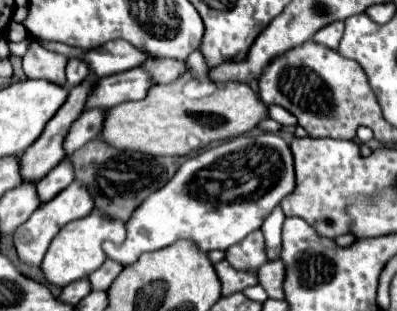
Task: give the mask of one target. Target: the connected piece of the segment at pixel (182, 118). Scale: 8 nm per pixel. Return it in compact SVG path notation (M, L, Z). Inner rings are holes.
M195 50L187 64L191 74L177 82L151 86L147 96L137 102L123 102L105 112L99 138L117 150L133 150L151 156L185 156L207 144L241 136L267 116L267 106L247 84L213 84L207 78L207 64L201 50Z

